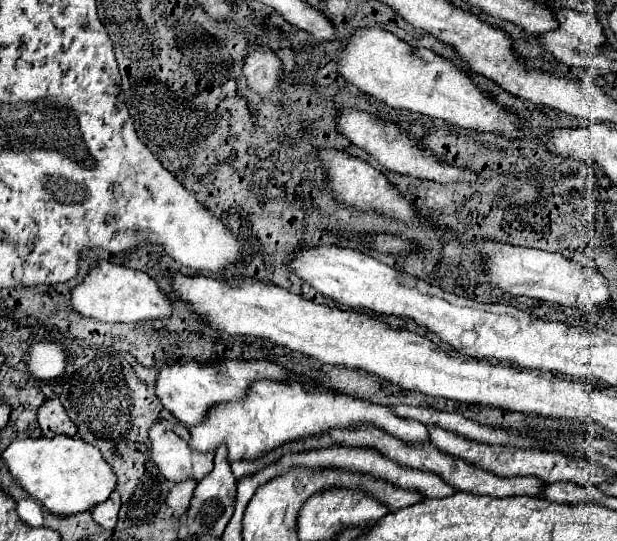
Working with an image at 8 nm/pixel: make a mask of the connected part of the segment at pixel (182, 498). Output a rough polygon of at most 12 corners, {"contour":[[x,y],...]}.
{"contour":[[194,481],[172,485],[166,503],[176,517],[186,513]]}

